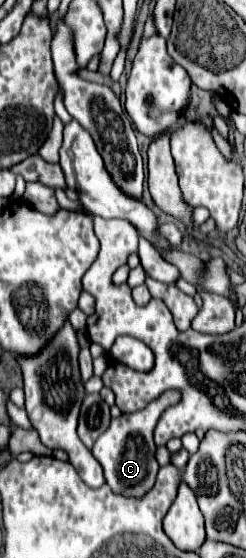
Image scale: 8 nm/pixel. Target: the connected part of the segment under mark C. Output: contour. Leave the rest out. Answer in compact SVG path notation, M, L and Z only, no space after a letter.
M166 392L162 394L162 398L150 402L144 410L138 410L132 414L120 414L118 418L110 420L108 430L94 442L92 454L106 468L106 484L114 492L124 496L144 496L154 486L156 474L160 468L154 458L154 452L156 452L156 444L152 438L154 424L158 422L162 408L176 402L178 402L178 392Z

